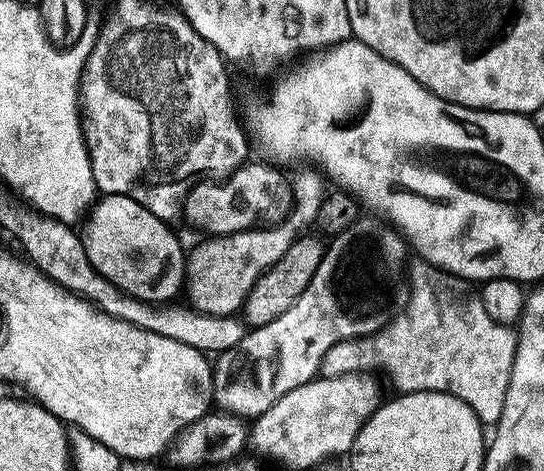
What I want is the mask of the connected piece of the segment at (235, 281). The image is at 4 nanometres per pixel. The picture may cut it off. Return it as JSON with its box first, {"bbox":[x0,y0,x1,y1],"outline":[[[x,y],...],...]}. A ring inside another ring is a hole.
{"bbox":[185,173,325,318],"outline":[[[318,173],[307,174],[304,178],[299,178],[295,182],[295,219],[291,226],[275,226],[272,230],[259,230],[260,228],[248,228],[238,230],[235,234],[226,236],[211,236],[200,241],[185,258],[185,295],[192,307],[201,314],[212,314],[222,318],[234,315],[242,311],[243,301],[247,298],[247,293],[253,288],[253,284],[263,275],[265,270],[271,269],[275,263],[280,262],[286,256],[287,250],[292,242],[296,241],[295,230],[303,230],[310,227],[315,221],[318,208],[325,199],[323,184],[319,180]]]}

